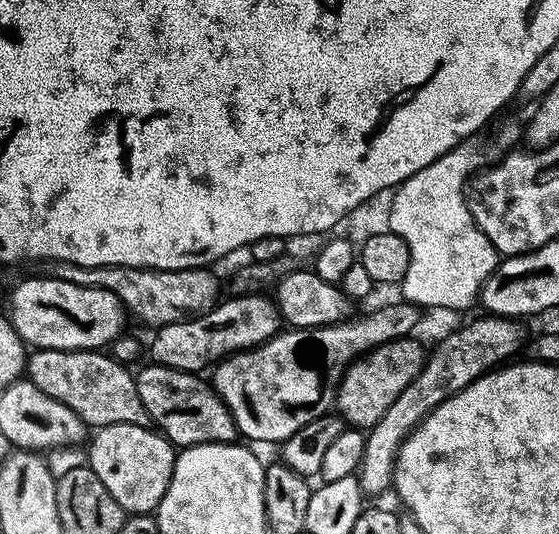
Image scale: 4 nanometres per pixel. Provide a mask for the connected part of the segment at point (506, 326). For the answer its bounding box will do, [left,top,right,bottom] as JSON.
[357,315,522,494]

